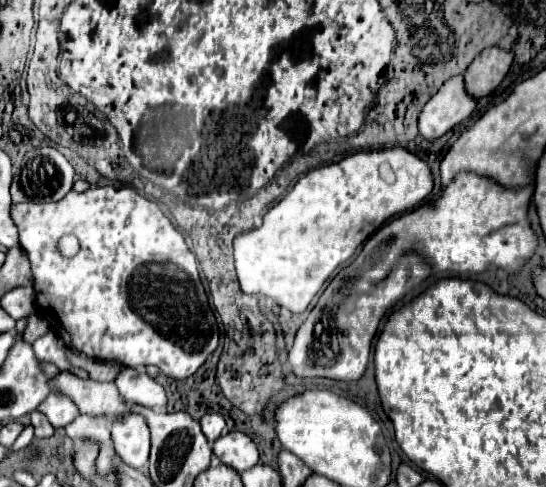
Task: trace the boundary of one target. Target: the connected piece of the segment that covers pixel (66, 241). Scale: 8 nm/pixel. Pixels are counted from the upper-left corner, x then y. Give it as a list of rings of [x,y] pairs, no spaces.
[[[65,236],[65,238],[61,238],[61,242],[59,242],[59,250],[61,250],[63,256],[75,256],[77,250],[79,250],[79,242],[77,242],[77,238],[75,238],[75,236]]]

